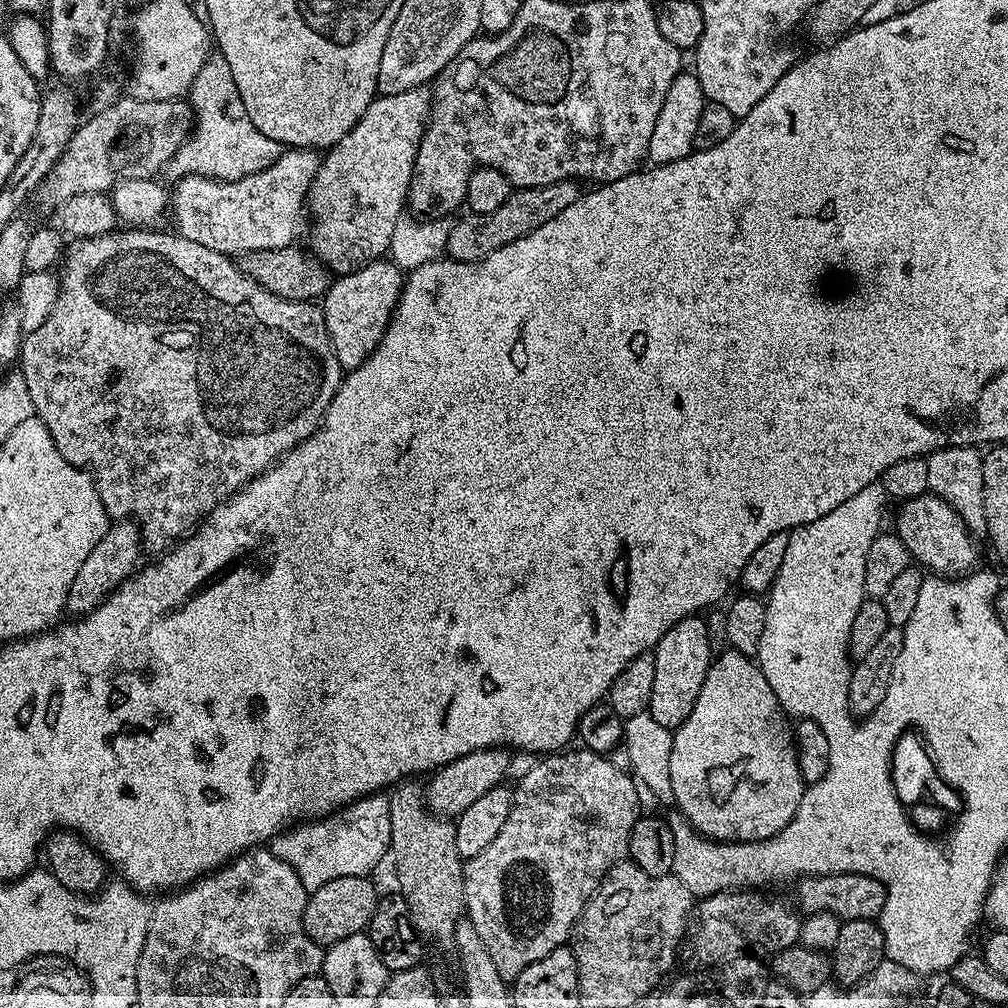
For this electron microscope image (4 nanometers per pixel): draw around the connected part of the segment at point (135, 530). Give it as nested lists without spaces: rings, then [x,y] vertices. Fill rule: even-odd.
[[[130,518],[113,521],[94,549],[90,550],[88,557],[82,562],[81,569],[75,574],[65,600],[67,612],[74,614],[73,616],[87,615],[118,584],[126,580],[133,573],[134,567],[132,566],[138,558],[140,548],[142,552],[142,539],[143,536],[136,521]]]

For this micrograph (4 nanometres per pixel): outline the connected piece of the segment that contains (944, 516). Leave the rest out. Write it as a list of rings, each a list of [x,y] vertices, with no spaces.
[[[925,494],[913,500],[903,501],[899,508],[895,535],[900,537],[909,557],[921,569],[941,578],[960,578],[975,566],[977,541],[959,514],[946,502],[942,502],[942,498]]]

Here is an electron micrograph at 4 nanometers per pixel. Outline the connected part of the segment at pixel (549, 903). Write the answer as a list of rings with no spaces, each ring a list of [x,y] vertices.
[[[564,750],[559,754],[548,754],[543,758],[537,759],[536,765],[522,779],[515,781],[512,794],[512,805],[510,814],[506,814],[506,823],[502,825],[502,830],[498,830],[498,838],[482,850],[473,860],[464,864],[464,906],[466,918],[478,930],[478,938],[482,938],[482,946],[486,946],[487,953],[490,954],[491,961],[494,962],[494,970],[506,982],[516,979],[530,962],[538,962],[538,958],[546,958],[550,950],[565,947],[569,943],[570,937],[575,929],[577,920],[584,913],[584,907],[591,900],[596,889],[600,887],[600,881],[619,860],[625,859],[628,854],[628,839],[630,830],[638,818],[635,779],[623,767],[619,768],[616,764],[611,764],[607,755],[599,752],[579,750]]]

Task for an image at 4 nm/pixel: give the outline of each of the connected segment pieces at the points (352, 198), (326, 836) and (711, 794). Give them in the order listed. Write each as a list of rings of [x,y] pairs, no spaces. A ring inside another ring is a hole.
[[[427,89],[377,95],[369,101],[359,122],[323,155],[308,190],[306,210],[311,222],[308,230],[309,249],[323,261],[329,271],[337,275],[355,272],[357,268],[379,259],[389,251],[394,228],[402,219],[402,210],[404,211],[407,203],[417,148],[430,115],[431,95]]]
[[[377,794],[345,804],[343,808],[323,817],[301,822],[272,837],[270,850],[298,874],[302,886],[309,890],[326,886],[334,878],[368,876],[380,864],[392,839],[388,796]]]
[[[724,650],[713,659],[706,682],[698,690],[698,702],[694,702],[690,718],[675,729],[670,750],[672,799],[699,835],[717,842],[769,840],[794,818],[806,785],[798,766],[794,732],[788,723],[789,717],[753,657]]]

